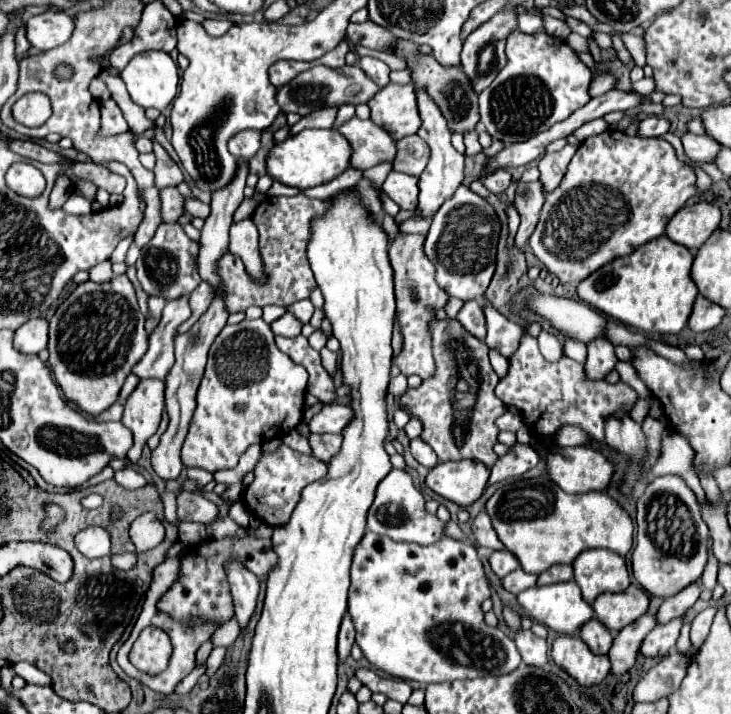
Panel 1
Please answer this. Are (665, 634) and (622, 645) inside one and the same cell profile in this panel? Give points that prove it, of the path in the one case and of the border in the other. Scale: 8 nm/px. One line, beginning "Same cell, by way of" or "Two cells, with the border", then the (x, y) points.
Two cells, with the border (640, 654), (640, 649), (643, 640), (649, 635), (649, 632), (651, 632), (651, 630), (653, 630), (653, 628), (655, 628), (655, 626), (658, 625)

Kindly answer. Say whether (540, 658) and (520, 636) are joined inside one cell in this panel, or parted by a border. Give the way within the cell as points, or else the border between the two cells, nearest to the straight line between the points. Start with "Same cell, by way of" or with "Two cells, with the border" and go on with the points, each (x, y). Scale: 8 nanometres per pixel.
Same cell, by way of (532, 646)

